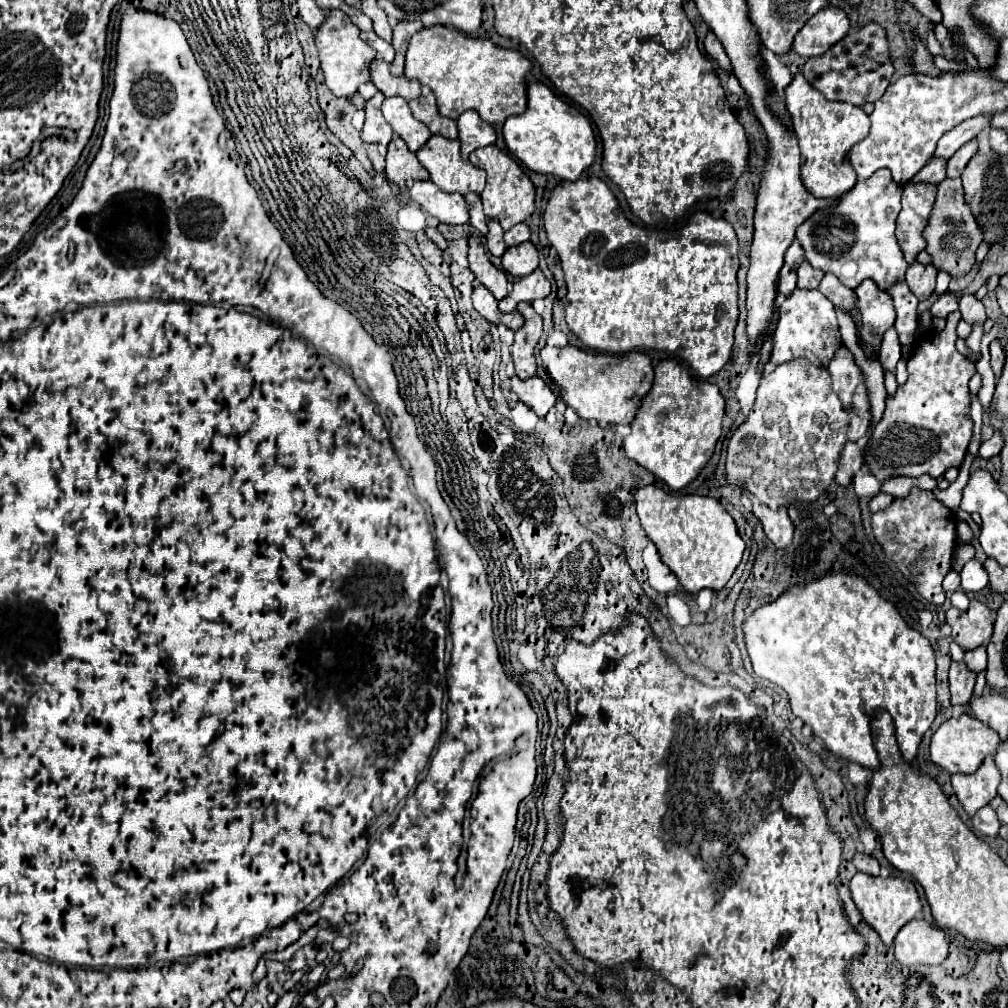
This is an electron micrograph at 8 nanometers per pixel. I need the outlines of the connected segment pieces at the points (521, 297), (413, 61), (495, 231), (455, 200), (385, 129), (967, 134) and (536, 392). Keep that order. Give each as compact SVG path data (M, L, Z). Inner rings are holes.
M534 271L528 277L516 279L512 293L508 293L498 307L502 313L510 313L516 309L520 301L534 301L548 295L550 295L550 281L542 275L542 271Z
M444 25L424 27L412 35L406 51L406 71L404 75L410 79L418 79L420 83L428 85L434 95L438 109L444 117L458 119L464 111L474 109L486 123L504 123L512 115L520 115L526 111L526 73L532 69L532 63L514 49L496 47L490 39L472 37L460 33L458 29L450 29Z
M492 219L492 221L490 221L490 231L488 231L488 235L486 235L486 243L488 243L490 253L496 255L496 257L502 257L504 251L506 251L506 243L504 243L504 239L502 239L502 233L504 233L504 231L502 231L500 223L498 223L496 219Z
M414 181L410 197L432 217L446 225L468 223L468 205L460 193L440 191L432 181Z
M378 91L368 103L366 103L366 121L364 121L364 129L362 129L362 141L366 143L380 143L380 145L388 145L392 141L392 127L386 123L386 119L382 117L380 105L384 101L384 95Z
M976 115L968 121L962 121L960 125L956 125L954 129L950 129L940 141L938 141L938 149L936 149L936 157L944 157L950 159L964 143L968 143L970 139L974 139L982 129L990 127L990 117L988 115Z
M514 375L510 381L512 381L512 391L518 395L518 399L522 403L526 403L528 407L532 403L532 409L540 419L544 419L546 413L550 411L550 407L554 407L556 397L540 377L530 377L530 379L522 381Z

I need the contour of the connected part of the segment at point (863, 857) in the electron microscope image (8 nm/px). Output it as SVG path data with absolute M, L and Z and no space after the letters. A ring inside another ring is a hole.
M856 853L854 855L854 865L856 865L858 871L864 871L868 875L878 875L878 871L880 871L878 861L874 857L866 855L866 853Z

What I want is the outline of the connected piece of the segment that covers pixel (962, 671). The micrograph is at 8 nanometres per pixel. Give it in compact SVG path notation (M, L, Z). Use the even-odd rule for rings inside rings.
M964 663L950 665L950 703L952 705L966 705L972 697L976 683L976 673L968 671Z

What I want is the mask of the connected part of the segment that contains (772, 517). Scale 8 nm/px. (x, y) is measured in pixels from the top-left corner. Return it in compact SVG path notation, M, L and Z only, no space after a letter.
M744 489L744 493L748 495L748 499L752 501L752 513L760 519L760 523L764 525L764 533L766 537L778 547L784 549L792 543L792 535L794 535L794 525L788 517L786 509L770 509L768 505L762 505L760 501L756 501L756 497L752 497L752 493L748 493Z

